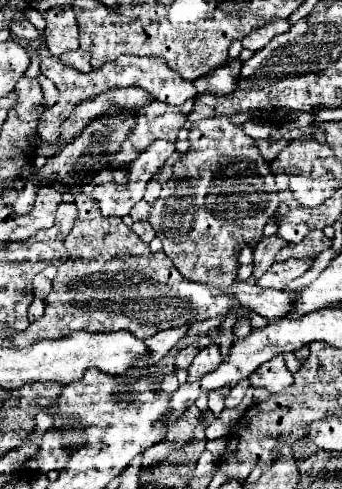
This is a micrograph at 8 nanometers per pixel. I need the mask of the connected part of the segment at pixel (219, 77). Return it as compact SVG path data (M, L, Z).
M234 58L228 60L226 66L220 66L218 70L212 70L210 74L196 78L194 86L198 90L198 94L210 92L216 96L226 96L230 94L230 90L236 90L238 78L240 78L240 68L242 68L242 60Z

